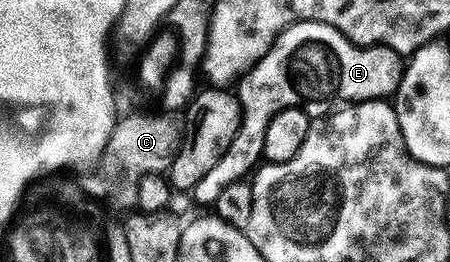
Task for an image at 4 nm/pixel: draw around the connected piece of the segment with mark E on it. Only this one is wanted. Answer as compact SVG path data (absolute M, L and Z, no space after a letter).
M303 19L286 27L285 32L278 35L265 56L248 73L242 75L236 84L238 87L235 87L235 94L237 100L241 102L241 124L235 133L235 141L231 141L231 145L227 145L227 153L223 153L223 157L219 157L219 161L215 161L213 168L196 183L192 189L191 198L197 203L216 204L219 193L223 193L223 189L227 189L227 185L245 179L262 162L261 146L263 137L267 133L267 125L271 125L271 121L279 112L288 107L301 107L305 105L305 102L321 103L324 101L329 87L321 80L321 75L323 78L329 79L330 85L337 90L338 97L345 99L341 101L354 104L366 103L369 99L388 100L396 92L402 70L402 56L390 47L380 45L358 47L343 33L339 33L339 29L326 23Z

